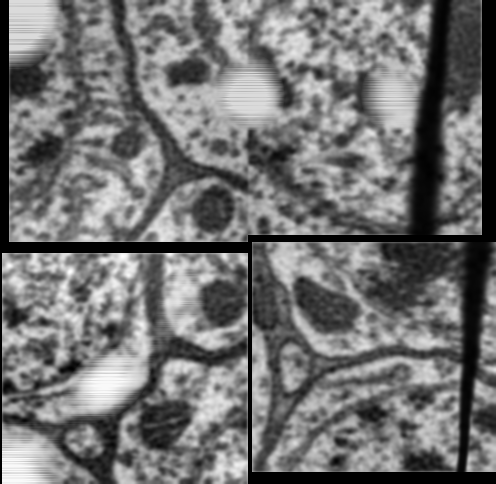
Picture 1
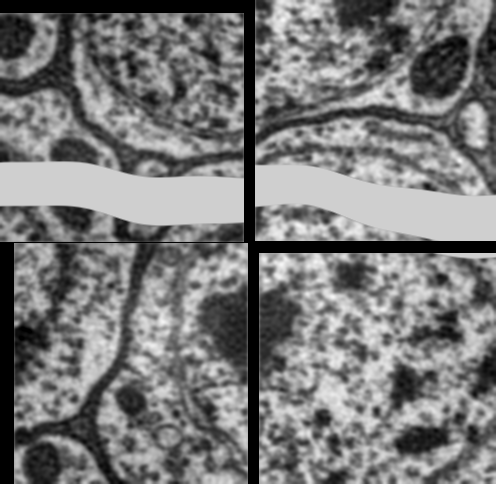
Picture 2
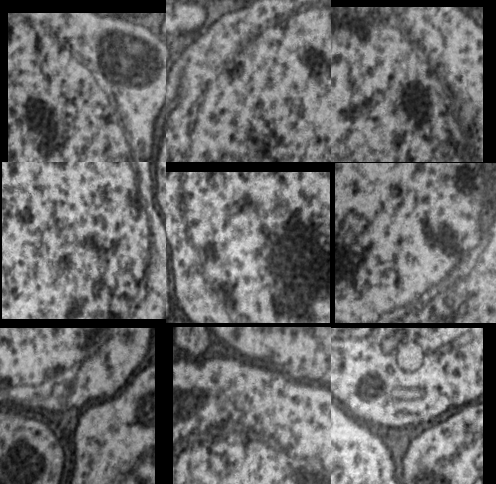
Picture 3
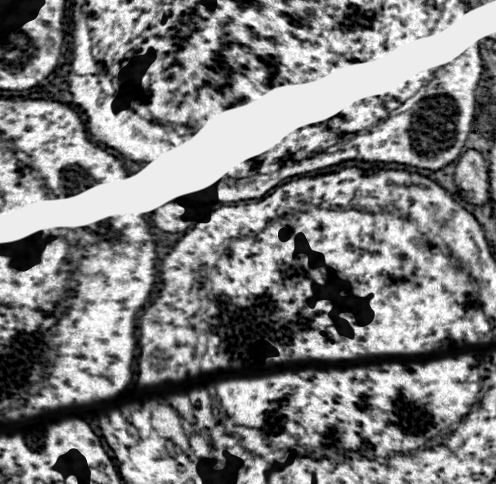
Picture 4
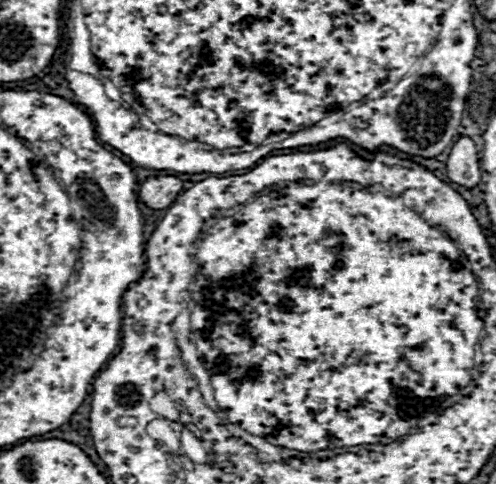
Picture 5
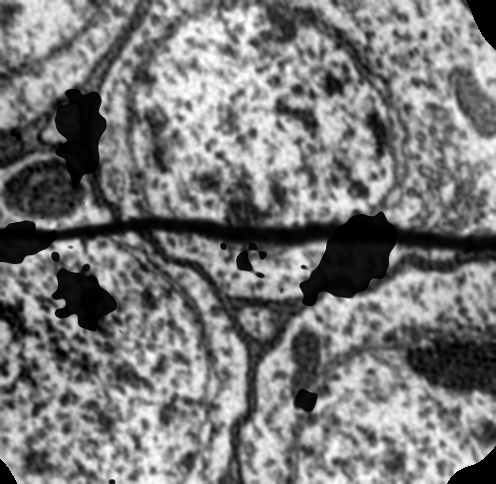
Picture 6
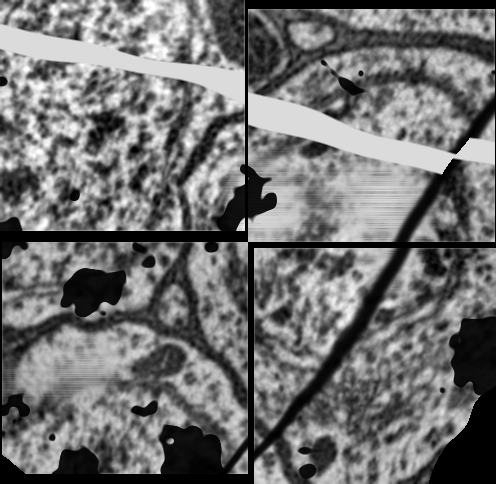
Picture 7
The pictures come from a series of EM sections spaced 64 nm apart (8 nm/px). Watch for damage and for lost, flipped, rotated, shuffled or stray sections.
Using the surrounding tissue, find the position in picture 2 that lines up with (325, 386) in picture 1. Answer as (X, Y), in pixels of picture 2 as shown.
(445, 140)

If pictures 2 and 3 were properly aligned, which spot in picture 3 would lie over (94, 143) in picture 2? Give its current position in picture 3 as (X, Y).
(135, 390)

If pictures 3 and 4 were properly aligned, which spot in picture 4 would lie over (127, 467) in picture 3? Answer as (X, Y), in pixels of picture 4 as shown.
(12, 154)

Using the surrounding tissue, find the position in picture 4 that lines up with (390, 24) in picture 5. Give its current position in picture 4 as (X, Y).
(387, 26)

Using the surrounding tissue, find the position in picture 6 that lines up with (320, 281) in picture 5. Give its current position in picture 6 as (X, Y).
(238, 183)

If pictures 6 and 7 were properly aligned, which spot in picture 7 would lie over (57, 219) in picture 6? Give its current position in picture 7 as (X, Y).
(217, 42)

